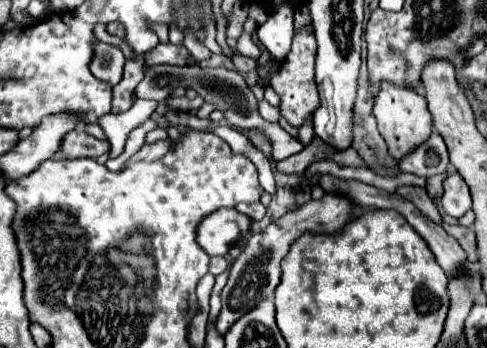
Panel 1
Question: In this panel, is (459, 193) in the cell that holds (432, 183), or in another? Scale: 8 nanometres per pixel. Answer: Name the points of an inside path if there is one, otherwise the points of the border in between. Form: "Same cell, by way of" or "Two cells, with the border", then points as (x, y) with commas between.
Two cells, with the border (439, 204), (441, 196), (443, 196), (444, 192), (443, 182), (447, 179), (448, 171)

